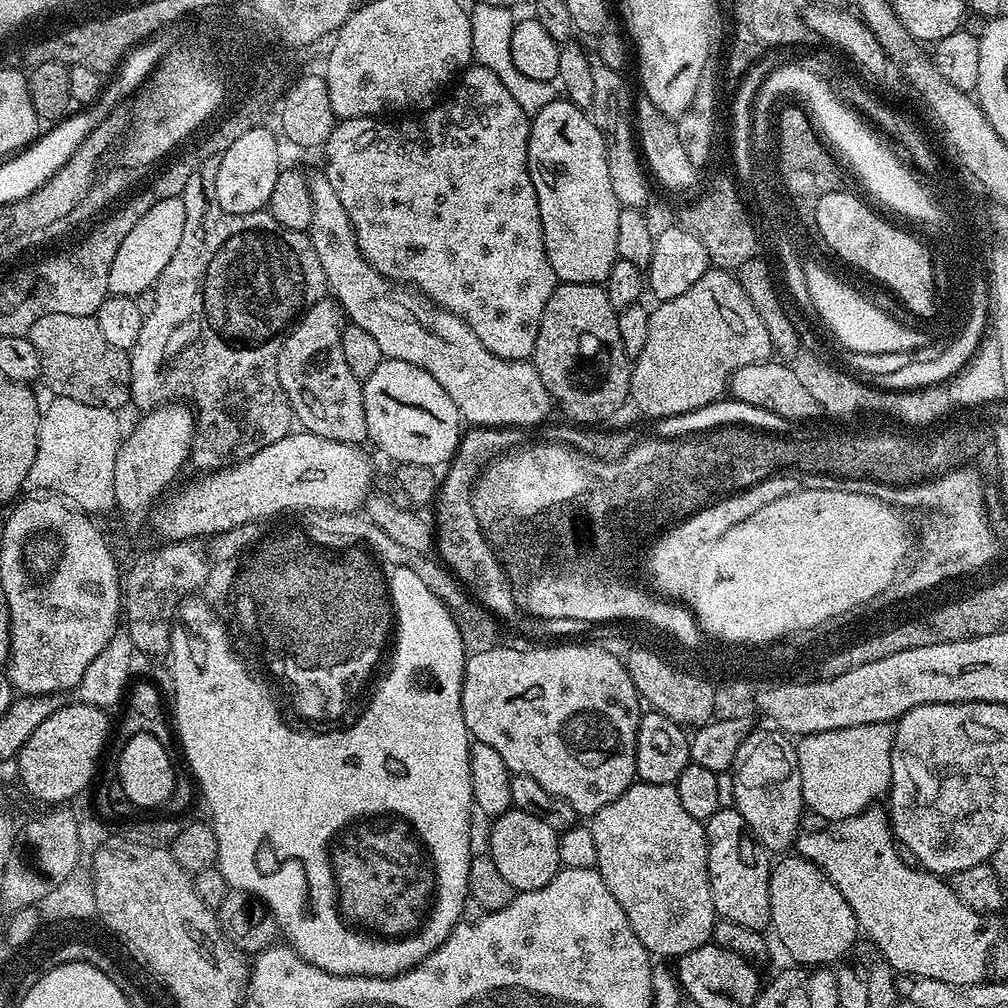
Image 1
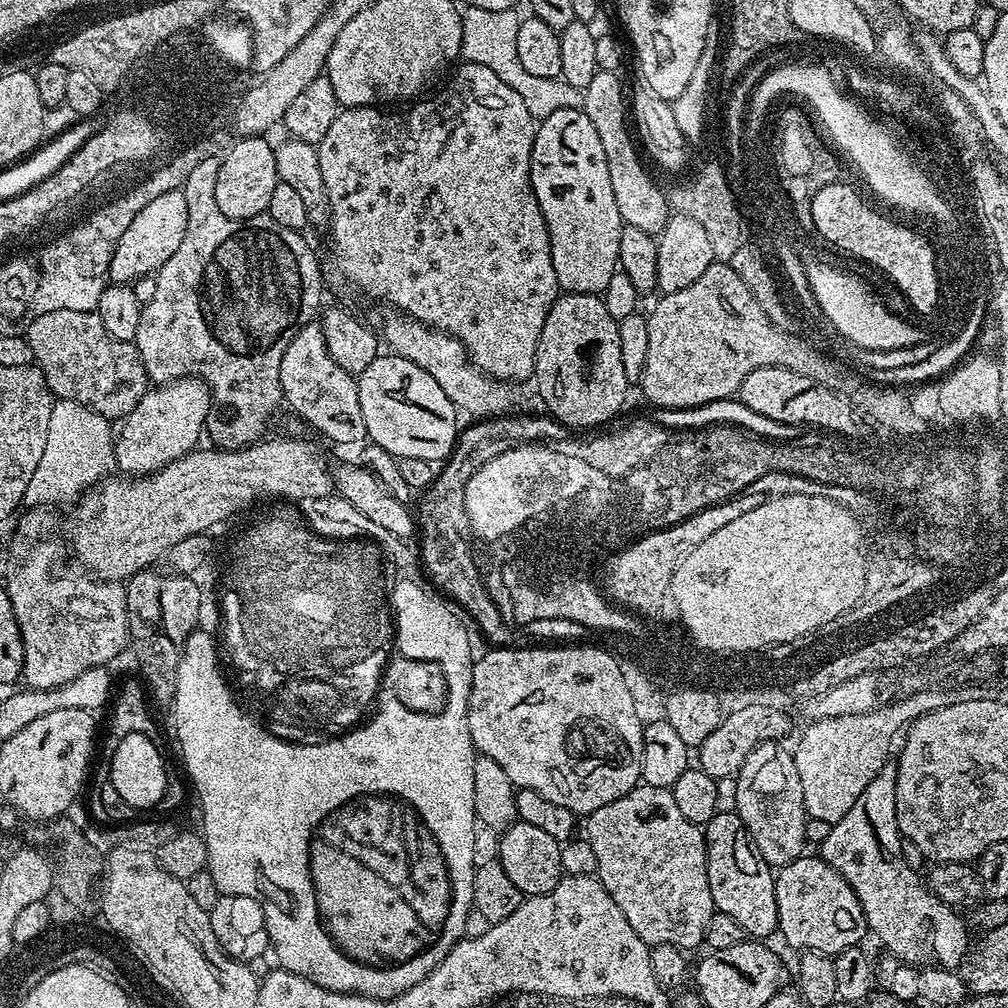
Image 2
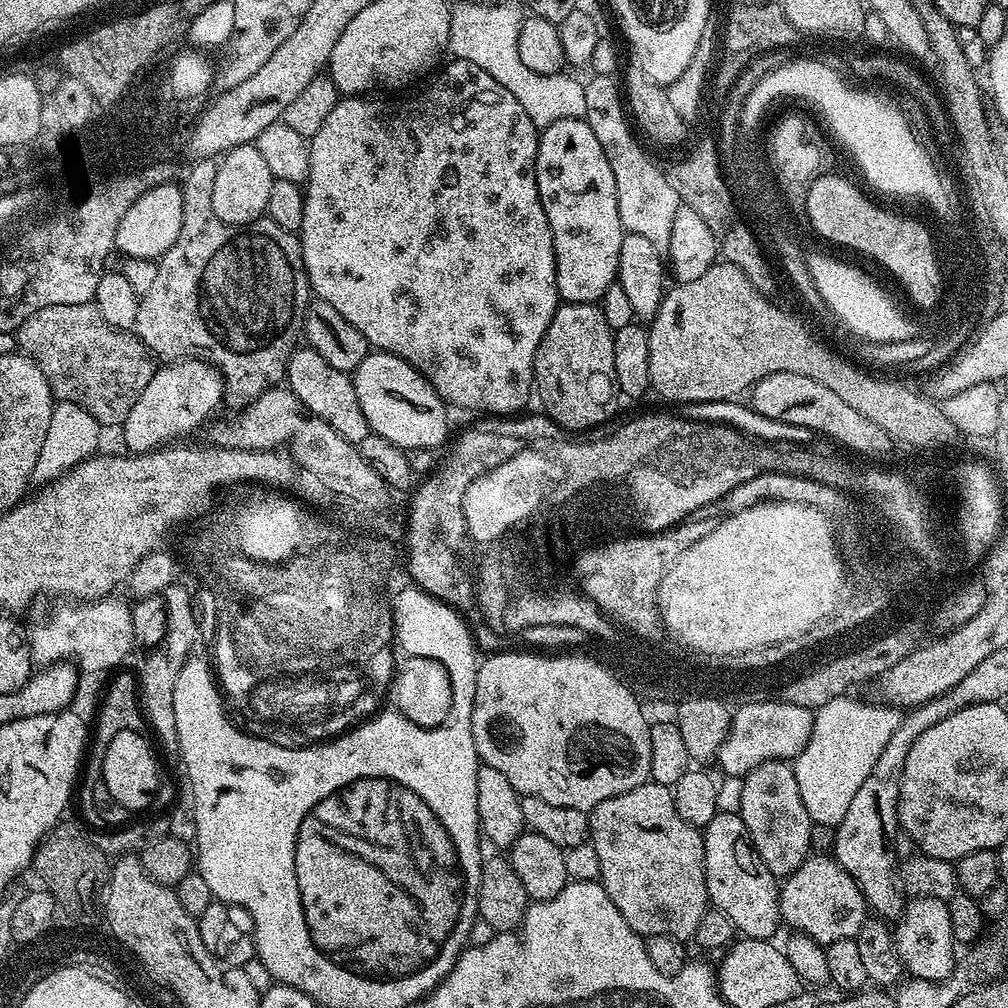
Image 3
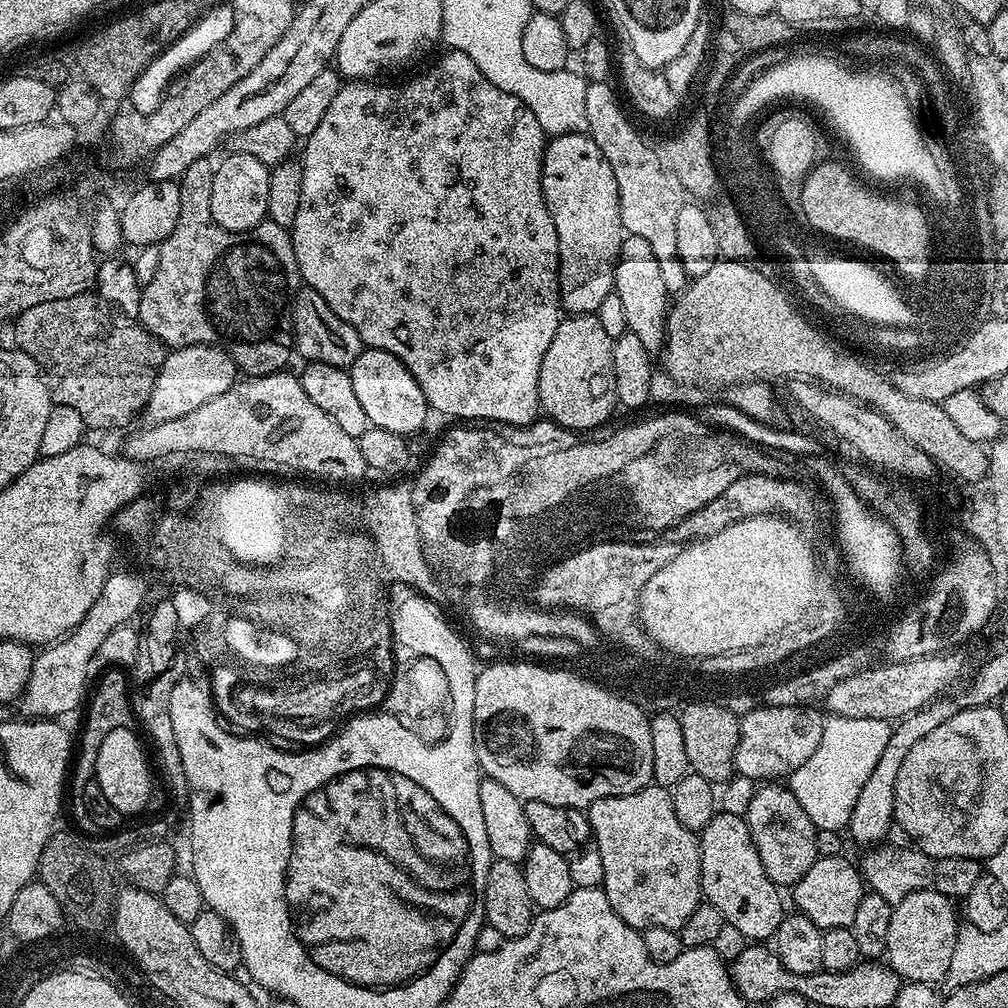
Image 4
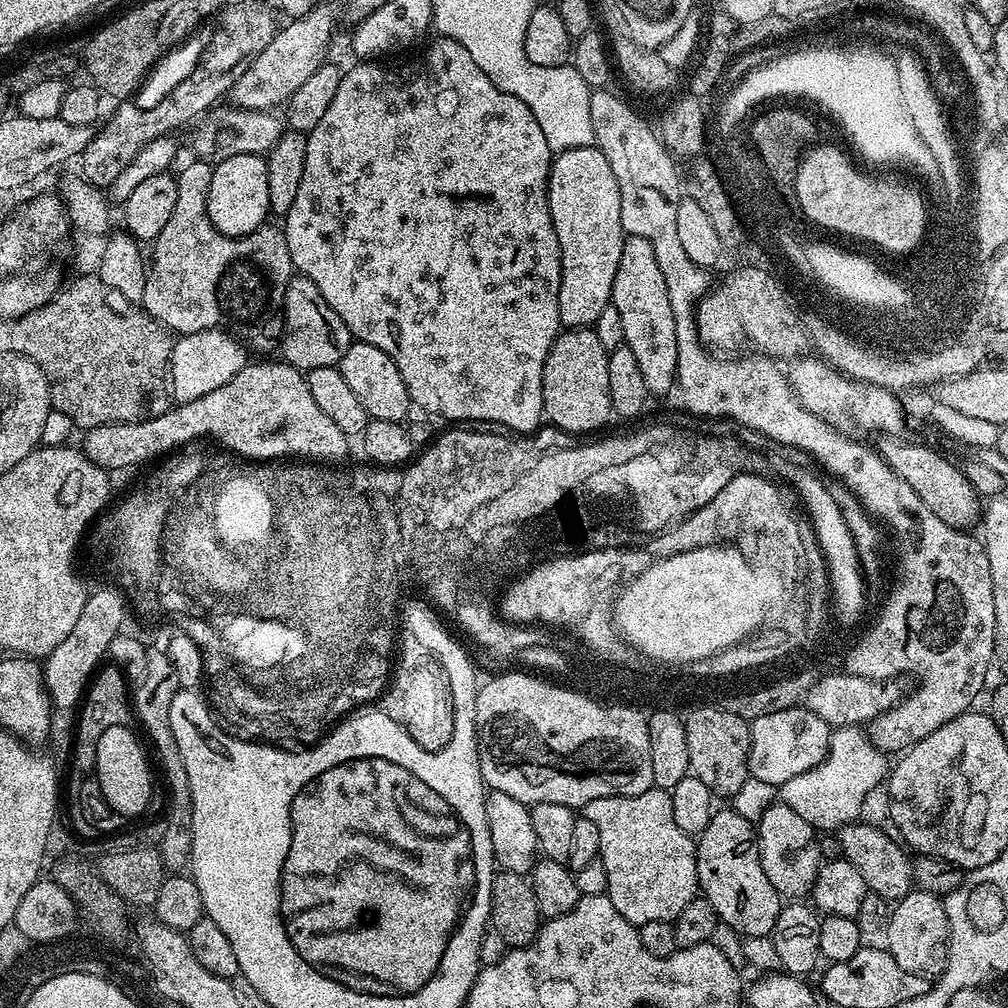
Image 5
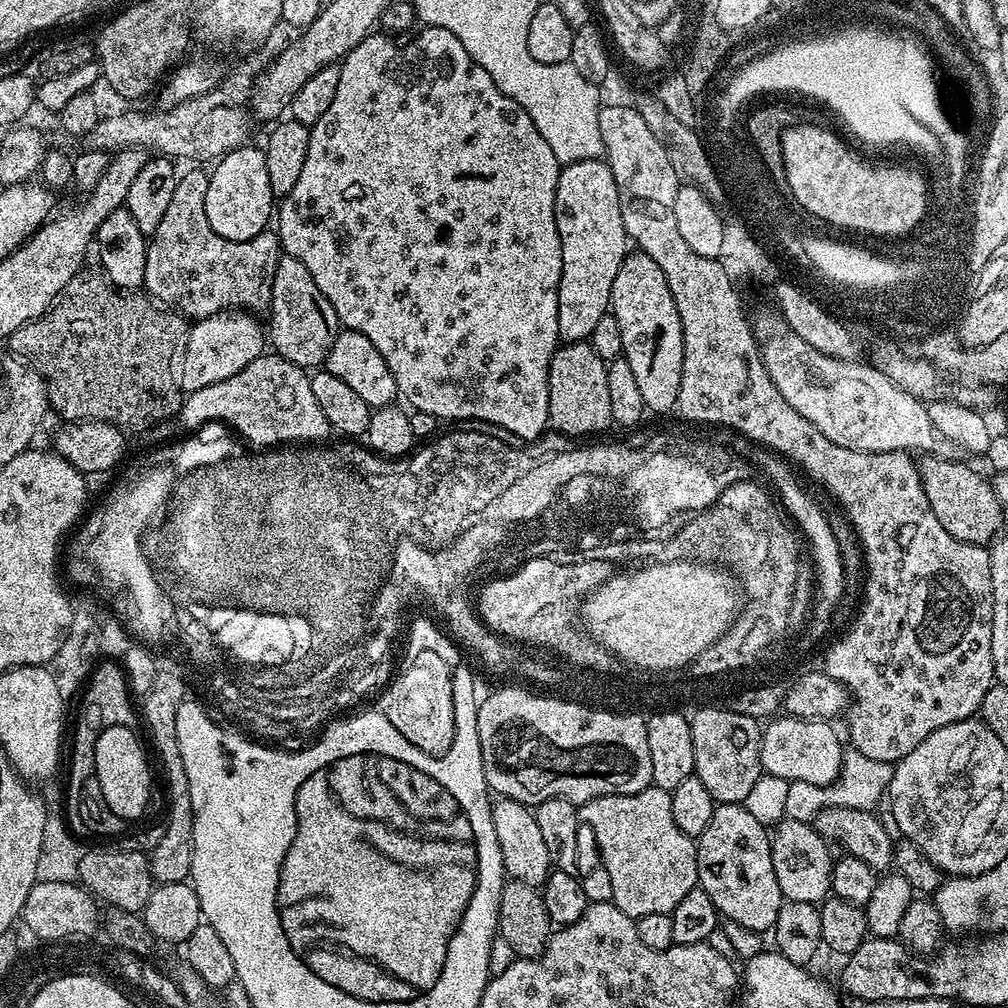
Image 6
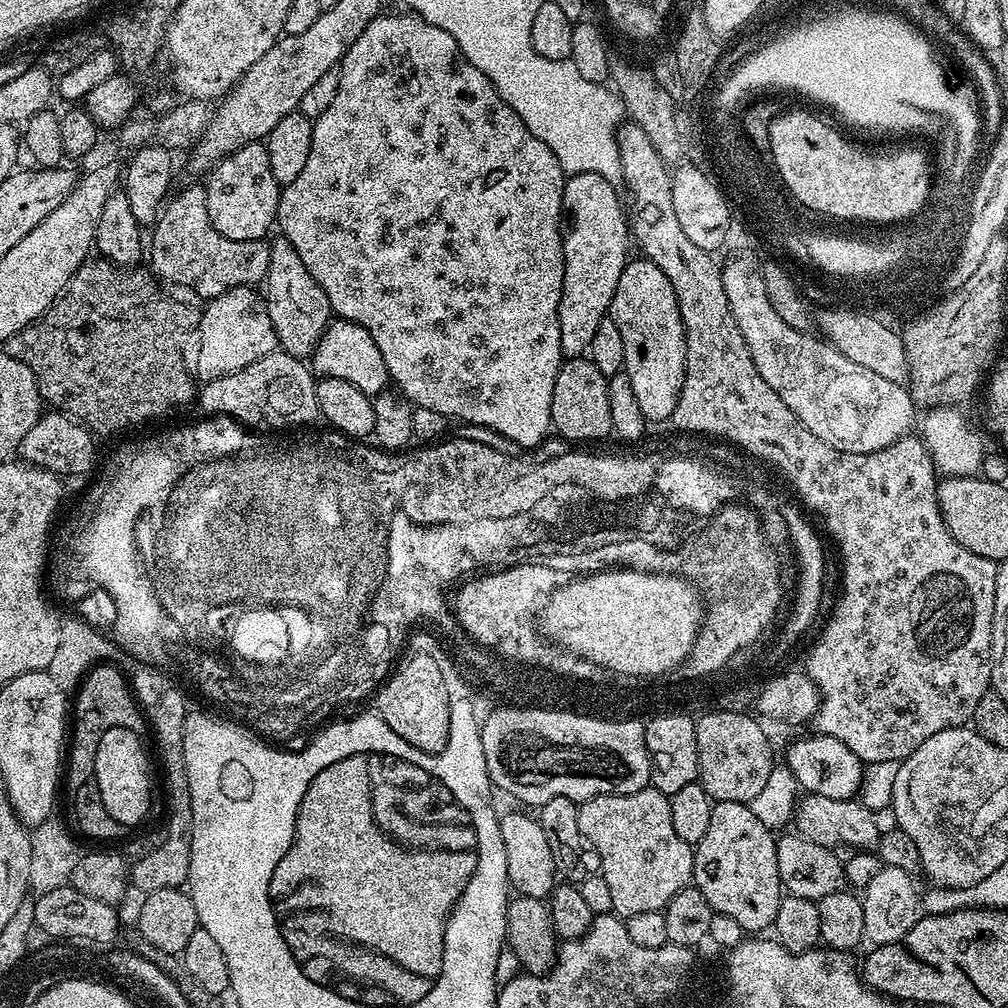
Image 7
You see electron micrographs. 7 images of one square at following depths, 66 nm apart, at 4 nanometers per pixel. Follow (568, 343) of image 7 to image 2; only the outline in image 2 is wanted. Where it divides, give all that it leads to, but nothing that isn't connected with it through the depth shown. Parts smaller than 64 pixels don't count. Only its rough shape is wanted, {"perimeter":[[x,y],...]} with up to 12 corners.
{"perimeter":[[594,122],[536,125],[530,182],[560,292],[603,294],[626,227]]}

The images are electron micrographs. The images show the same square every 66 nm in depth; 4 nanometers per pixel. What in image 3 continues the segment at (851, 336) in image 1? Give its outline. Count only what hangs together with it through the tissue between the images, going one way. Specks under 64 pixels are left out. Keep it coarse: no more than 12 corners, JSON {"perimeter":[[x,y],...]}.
{"perimeter":[[836,258],[810,267],[825,307],[849,333],[910,337],[893,297]]}

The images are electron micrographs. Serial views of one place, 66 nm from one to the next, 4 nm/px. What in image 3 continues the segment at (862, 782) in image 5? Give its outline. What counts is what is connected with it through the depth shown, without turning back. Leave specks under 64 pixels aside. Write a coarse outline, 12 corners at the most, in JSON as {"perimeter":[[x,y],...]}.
{"perimeter":[[847,695],[815,709],[794,761],[813,824],[836,827],[838,792],[820,790],[838,760],[854,788],[870,775],[901,709]]}

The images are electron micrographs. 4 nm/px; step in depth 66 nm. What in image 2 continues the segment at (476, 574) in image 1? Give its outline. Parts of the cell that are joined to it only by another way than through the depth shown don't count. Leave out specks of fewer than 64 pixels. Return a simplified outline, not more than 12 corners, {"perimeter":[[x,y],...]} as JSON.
{"perimeter":[[520,414],[459,433],[418,508],[423,571],[489,645],[544,646],[565,620],[500,624],[469,560],[466,482],[532,436]]}

